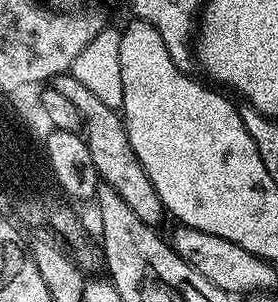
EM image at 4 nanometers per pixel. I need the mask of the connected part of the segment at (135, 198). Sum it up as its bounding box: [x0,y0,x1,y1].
[61,73,165,228]

